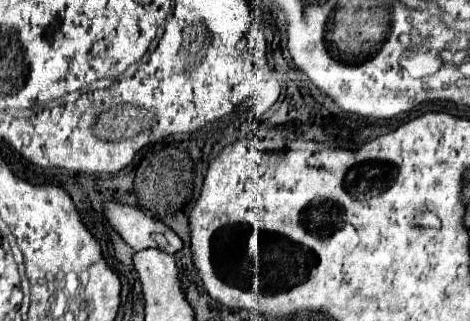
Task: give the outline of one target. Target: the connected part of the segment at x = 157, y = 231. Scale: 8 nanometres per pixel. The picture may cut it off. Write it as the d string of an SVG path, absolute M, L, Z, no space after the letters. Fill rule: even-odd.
M115 200L105 202L103 214L109 220L111 228L133 248L143 250L157 246L163 252L175 254L183 248L179 236L169 230L161 220L153 220L151 216L143 214L139 208L129 204L119 204Z

